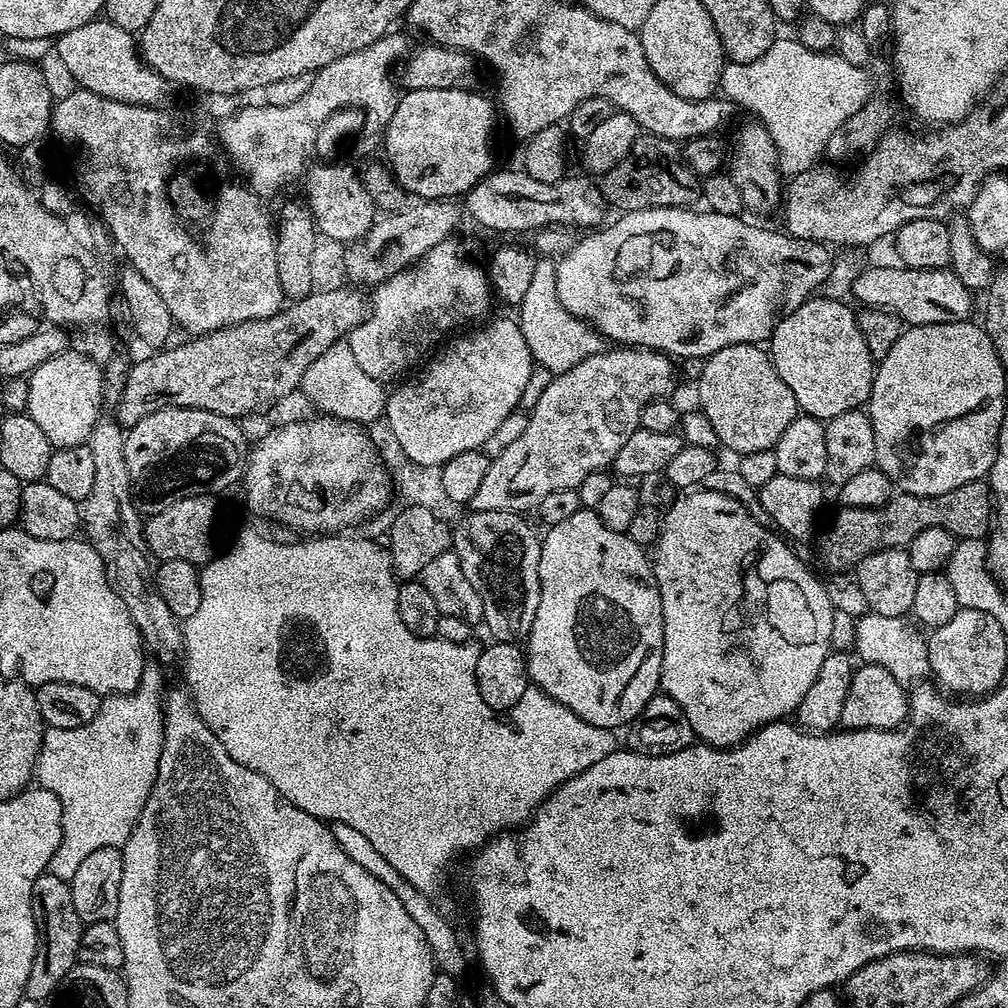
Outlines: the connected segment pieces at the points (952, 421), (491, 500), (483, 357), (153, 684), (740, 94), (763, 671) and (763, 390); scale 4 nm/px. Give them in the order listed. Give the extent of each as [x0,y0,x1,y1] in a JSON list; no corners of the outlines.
[[866,320,1006,496],[470,346,676,514],[386,319,534,467],[35,666,164,881],[719,36,873,178],[654,490,836,748],[698,344,798,454]]

